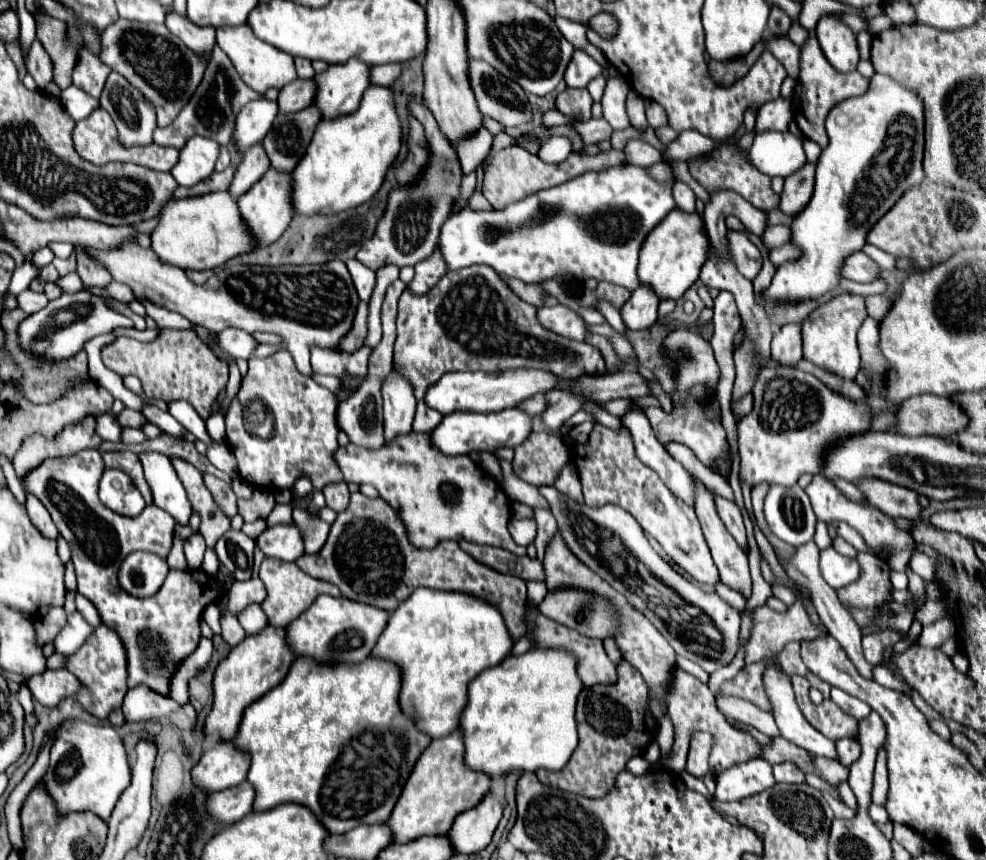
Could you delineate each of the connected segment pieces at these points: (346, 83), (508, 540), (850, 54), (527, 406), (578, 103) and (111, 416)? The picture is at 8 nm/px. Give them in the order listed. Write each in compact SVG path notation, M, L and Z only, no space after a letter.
M350 58L346 64L316 74L316 82L316 106L322 110L322 118L338 118L358 110L362 94L370 86L370 66Z
M402 434L402 438L394 438L390 446L378 452L348 444L334 452L334 462L338 462L344 482L372 484L382 500L398 510L410 544L420 550L430 550L444 540L468 540L503 548L517 556L526 555L526 548L517 545L509 533L510 500L498 482L470 458L446 458L438 454L430 446L428 434Z
M824 16L820 20L820 28L816 26L816 38L828 62L838 68L840 72L856 70L860 60L856 34L838 18L838 16Z
M540 394L540 396L534 396L534 398L526 400L526 402L522 402L520 406L522 406L522 410L526 410L530 416L542 416L544 410L548 408L548 400Z
M566 88L562 94L556 98L556 106L562 114L576 116L580 120L590 120L590 108L592 108L592 98L586 88L576 90L576 88Z
M114 400L114 406L104 414L104 416L100 416L98 418L98 426L96 426L96 430L98 430L98 434L104 438L104 440L110 440L110 442L120 442L122 440L122 426L120 426L120 422L118 422L118 414L124 410L124 404L122 402L118 402L118 400Z

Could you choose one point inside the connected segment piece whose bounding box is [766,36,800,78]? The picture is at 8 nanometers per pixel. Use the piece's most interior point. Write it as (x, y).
(787, 54)

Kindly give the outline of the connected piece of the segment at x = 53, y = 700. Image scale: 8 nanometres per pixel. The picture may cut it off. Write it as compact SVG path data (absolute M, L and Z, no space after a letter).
M46 670L28 680L30 692L42 706L54 708L66 696L74 696L80 688L80 682L68 670Z

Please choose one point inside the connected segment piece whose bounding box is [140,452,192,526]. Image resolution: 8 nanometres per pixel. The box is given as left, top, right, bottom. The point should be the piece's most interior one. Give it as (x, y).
(169, 494)

